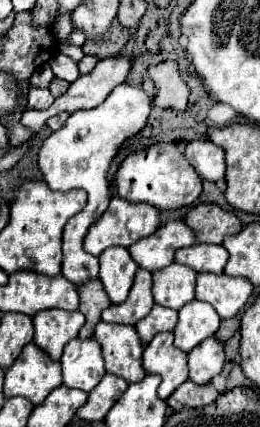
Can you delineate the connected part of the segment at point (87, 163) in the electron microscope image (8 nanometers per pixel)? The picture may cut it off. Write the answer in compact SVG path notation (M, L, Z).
M128 84L116 86L108 98L90 110L78 110L74 112L66 124L52 132L38 154L38 166L44 174L44 182L52 190L72 190L82 188L88 192L88 204L86 208L72 218L72 222L64 228L64 260L62 260L62 274L74 282L76 286L86 284L90 280L98 278L98 258L82 250L82 240L92 222L106 210L110 200L110 186L106 180L106 172L110 166L110 160L116 156L122 142L130 136L134 136L138 130L146 126L146 118L150 114L150 98L140 88L132 88Z

